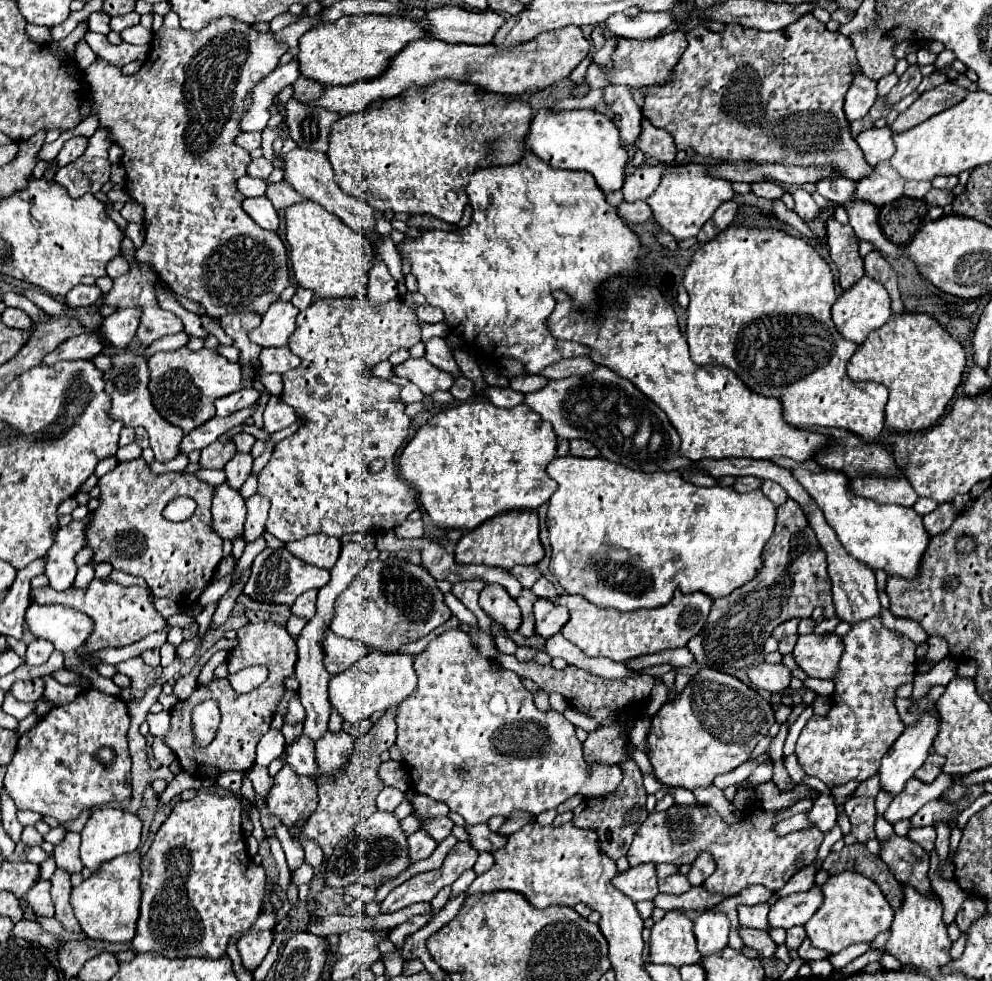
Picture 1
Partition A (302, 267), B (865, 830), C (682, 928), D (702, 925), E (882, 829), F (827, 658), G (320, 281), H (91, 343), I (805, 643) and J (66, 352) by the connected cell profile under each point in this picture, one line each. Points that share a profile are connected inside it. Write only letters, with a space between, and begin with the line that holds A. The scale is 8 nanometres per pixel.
A G
B
C
D
E
F I
H J

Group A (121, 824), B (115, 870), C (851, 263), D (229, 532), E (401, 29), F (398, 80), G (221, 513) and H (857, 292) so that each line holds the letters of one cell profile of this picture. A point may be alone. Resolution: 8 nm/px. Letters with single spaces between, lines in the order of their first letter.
A
B
C
D G
E
F
H

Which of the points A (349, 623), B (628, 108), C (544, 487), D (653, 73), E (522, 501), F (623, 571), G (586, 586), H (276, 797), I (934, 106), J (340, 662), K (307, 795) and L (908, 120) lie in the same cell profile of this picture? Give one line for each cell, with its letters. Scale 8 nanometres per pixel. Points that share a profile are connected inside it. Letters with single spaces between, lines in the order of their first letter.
A
B
C E
D
F G
H K
I L
J

